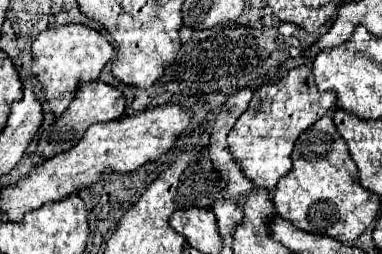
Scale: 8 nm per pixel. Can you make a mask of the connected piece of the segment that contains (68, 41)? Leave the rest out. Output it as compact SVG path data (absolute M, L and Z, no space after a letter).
M63 24L57 28L43 30L35 38L31 52L35 58L33 72L43 84L47 102L49 102L53 114L61 116L61 112L73 100L73 94L79 88L79 84L99 78L103 66L113 56L113 46L105 40L105 36L101 32L97 32L93 28L87 28L83 24Z

